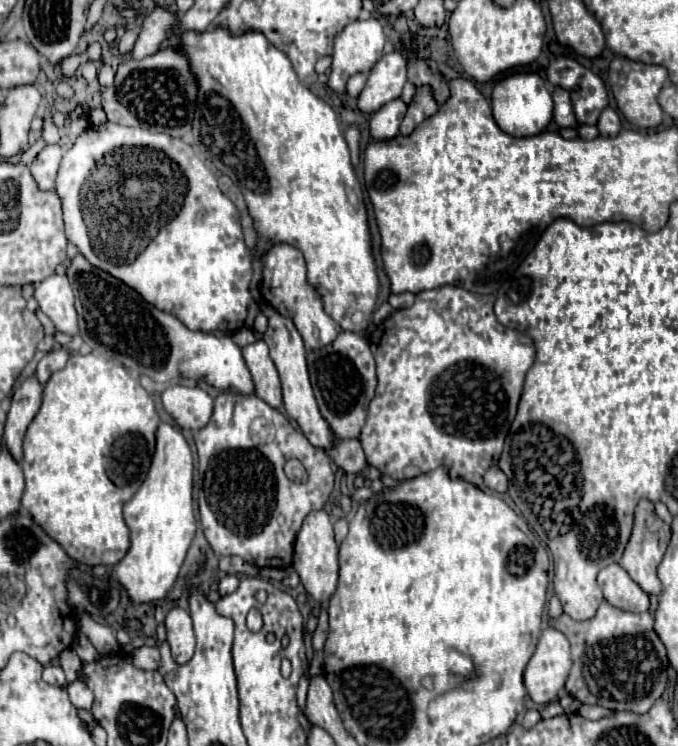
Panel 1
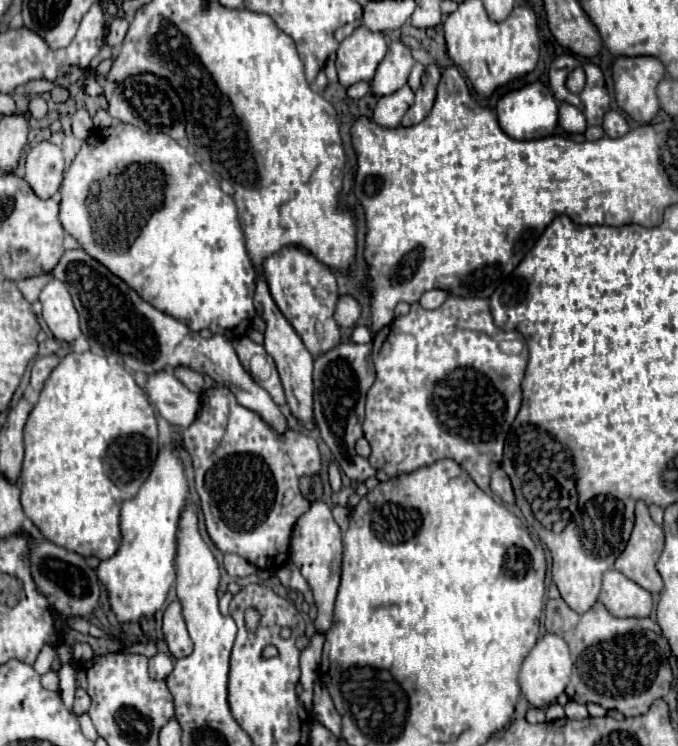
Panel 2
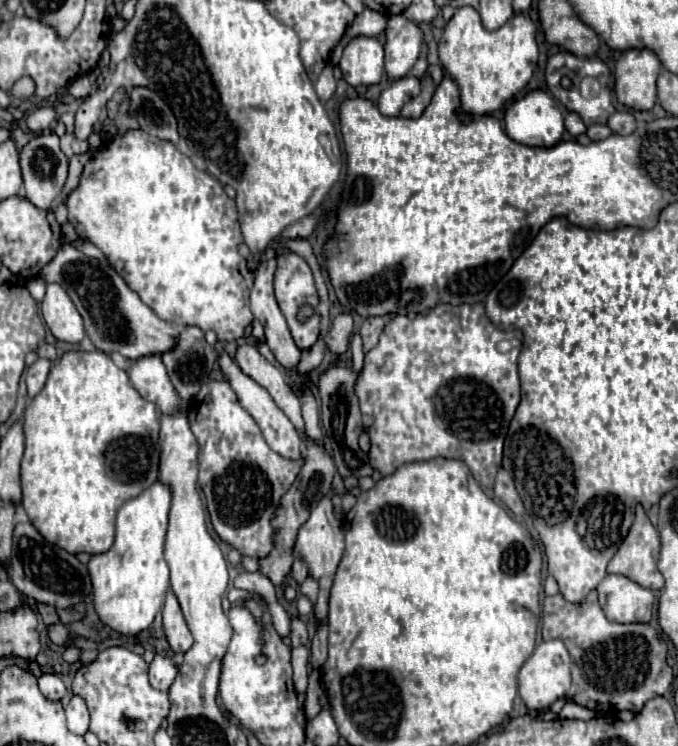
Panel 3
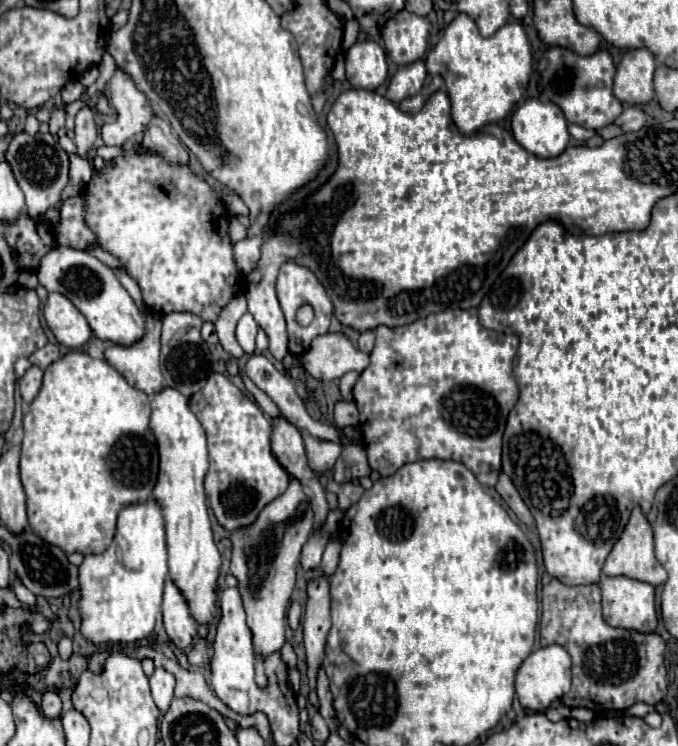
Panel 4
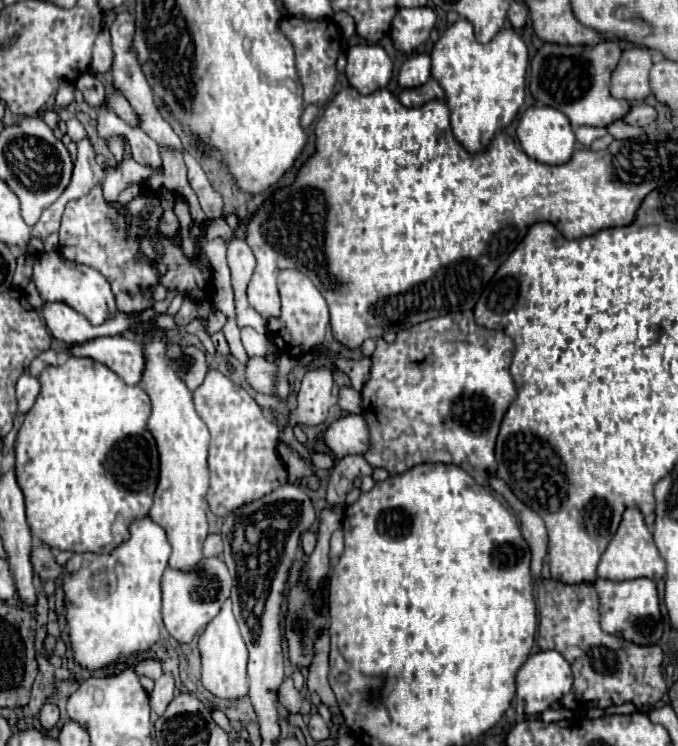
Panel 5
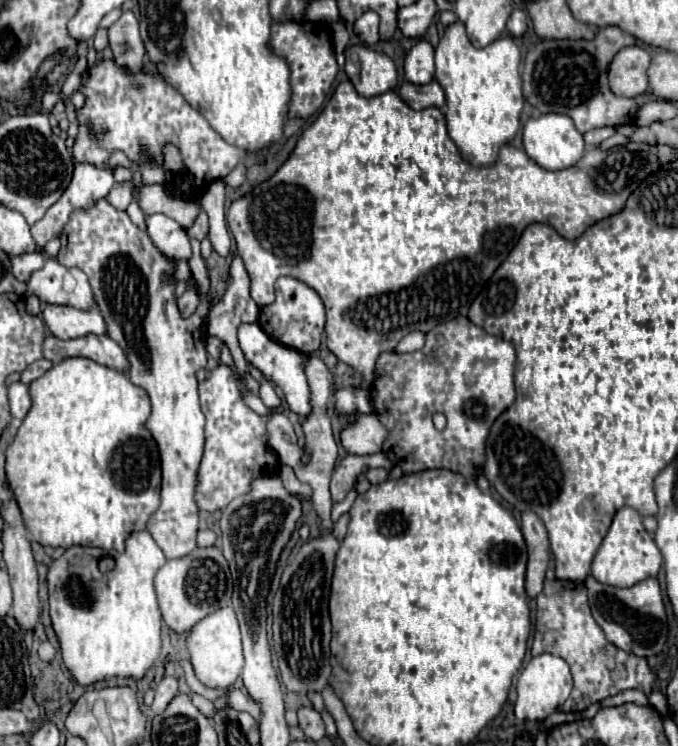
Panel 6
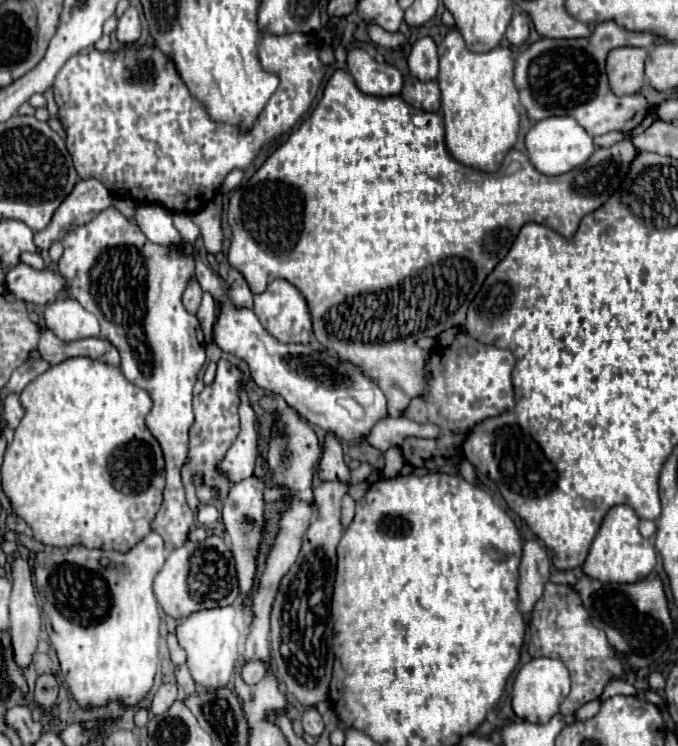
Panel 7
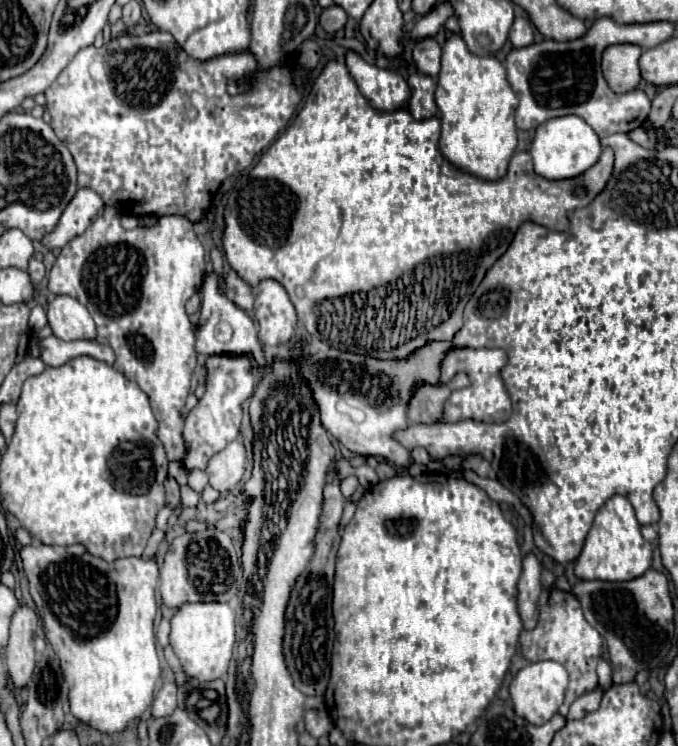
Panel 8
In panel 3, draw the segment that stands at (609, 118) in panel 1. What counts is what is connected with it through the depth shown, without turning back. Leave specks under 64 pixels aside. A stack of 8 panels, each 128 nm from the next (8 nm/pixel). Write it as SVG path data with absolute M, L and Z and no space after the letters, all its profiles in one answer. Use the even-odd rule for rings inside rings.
M628 110L616 111L610 116L608 126L616 134L630 134L630 132L636 130L636 120L634 120L633 114Z

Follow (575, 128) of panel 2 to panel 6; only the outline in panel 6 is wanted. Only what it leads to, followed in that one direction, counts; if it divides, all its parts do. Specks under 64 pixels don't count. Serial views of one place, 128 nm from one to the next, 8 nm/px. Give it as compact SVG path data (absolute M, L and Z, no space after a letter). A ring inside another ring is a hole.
M598 128L598 130L590 130L590 132L584 134L584 140L586 140L586 144L598 146L598 144L602 144L606 138L610 138L614 132L616 132L616 128Z

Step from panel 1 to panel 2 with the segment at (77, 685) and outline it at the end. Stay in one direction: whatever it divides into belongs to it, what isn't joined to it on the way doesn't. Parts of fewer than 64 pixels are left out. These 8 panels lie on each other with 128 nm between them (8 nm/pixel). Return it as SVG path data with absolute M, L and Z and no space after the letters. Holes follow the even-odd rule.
M78 688L78 690L76 690L76 700L74 700L72 712L74 712L76 716L80 716L80 714L86 714L86 712L88 712L88 708L90 708L90 698L88 698L86 690Z

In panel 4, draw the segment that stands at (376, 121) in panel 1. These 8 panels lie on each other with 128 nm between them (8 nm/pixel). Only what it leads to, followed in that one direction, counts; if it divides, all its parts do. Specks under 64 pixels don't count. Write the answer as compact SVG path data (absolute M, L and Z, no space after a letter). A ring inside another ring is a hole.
M416 60L412 64L400 66L388 84L386 96L390 100L402 100L406 96L416 96L424 84L424 78L426 78L424 60Z

